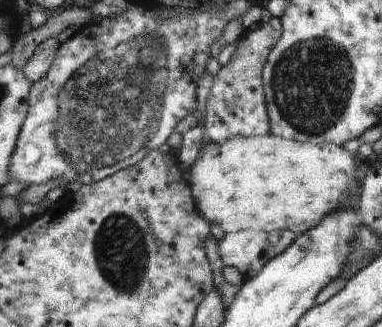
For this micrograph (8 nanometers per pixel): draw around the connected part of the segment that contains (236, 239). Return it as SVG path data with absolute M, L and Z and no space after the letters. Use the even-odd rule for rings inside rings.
M289 231L226 232L218 241L218 251L224 266L238 270L246 280L258 274L268 260L282 254L296 238Z

